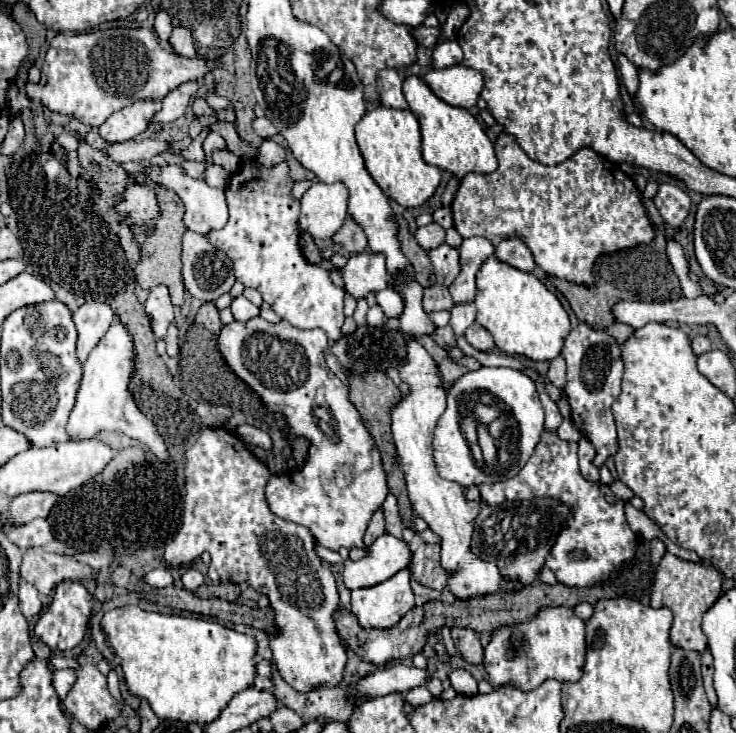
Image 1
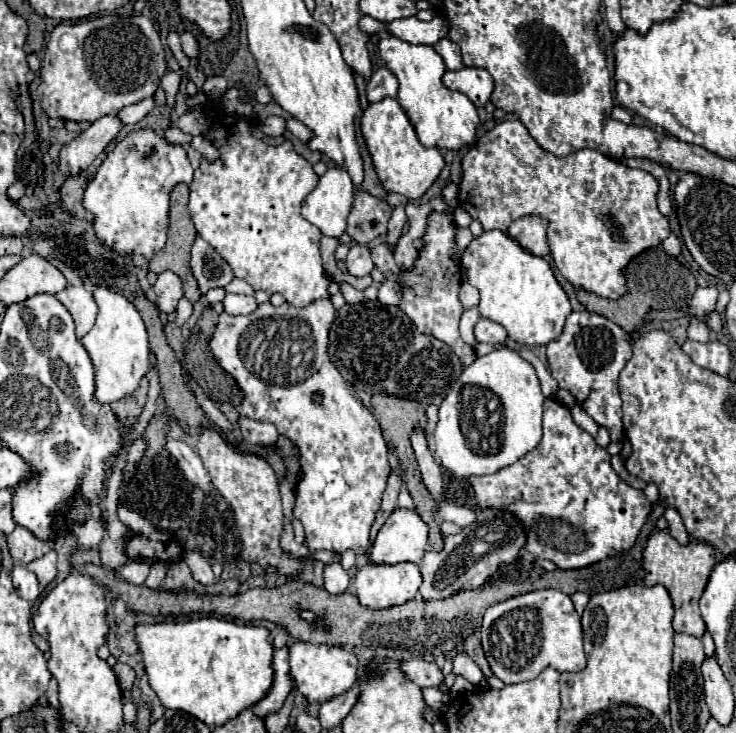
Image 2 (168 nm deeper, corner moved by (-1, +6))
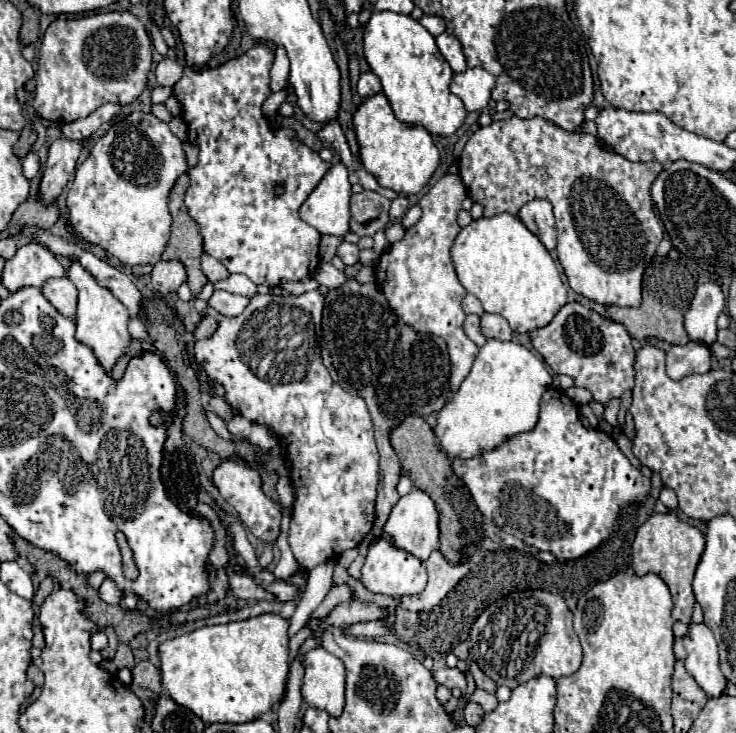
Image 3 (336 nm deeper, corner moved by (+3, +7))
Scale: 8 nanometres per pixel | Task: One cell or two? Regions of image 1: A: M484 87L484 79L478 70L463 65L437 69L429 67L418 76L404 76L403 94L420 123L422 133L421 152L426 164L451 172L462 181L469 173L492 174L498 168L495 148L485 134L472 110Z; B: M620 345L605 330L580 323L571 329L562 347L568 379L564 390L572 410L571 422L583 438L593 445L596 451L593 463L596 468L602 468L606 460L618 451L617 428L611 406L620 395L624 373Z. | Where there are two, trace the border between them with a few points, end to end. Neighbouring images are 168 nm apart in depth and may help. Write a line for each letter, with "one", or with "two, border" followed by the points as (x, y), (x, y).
A: two, border (421, 74), (422, 80), (427, 87), (438, 97), (451, 105), (471, 110)
B: one

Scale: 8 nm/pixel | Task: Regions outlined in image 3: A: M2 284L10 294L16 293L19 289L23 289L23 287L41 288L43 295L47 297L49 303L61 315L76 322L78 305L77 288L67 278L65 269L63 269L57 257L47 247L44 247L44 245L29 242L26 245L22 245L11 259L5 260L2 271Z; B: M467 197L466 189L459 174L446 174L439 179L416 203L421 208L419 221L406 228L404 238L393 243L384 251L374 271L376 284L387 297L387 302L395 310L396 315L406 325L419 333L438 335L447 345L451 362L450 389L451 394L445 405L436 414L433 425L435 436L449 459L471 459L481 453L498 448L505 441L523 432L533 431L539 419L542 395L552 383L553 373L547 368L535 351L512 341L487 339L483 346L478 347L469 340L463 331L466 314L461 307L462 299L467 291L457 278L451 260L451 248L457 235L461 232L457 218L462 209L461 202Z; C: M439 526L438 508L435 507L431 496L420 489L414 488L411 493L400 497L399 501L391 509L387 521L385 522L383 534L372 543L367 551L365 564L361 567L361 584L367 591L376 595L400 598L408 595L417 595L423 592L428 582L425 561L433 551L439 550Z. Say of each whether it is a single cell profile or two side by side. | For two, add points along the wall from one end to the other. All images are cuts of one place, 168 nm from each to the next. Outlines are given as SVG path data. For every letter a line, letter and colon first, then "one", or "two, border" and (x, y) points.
A: two, border (65, 276), (49, 278), (41, 288)
B: two, border (480, 348), (468, 372), (451, 393)
C: two, border (383, 534), (386, 534), (395, 546), (410, 552), (423, 562)

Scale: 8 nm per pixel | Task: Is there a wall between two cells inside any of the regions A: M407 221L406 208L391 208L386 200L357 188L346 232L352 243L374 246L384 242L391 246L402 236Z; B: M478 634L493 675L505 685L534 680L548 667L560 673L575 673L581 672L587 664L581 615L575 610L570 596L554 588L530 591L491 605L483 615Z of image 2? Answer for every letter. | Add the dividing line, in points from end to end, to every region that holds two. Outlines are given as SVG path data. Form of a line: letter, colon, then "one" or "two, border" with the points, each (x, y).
A: two, border (392, 208), (387, 222), (387, 233), (382, 239), (383, 241)
B: one

